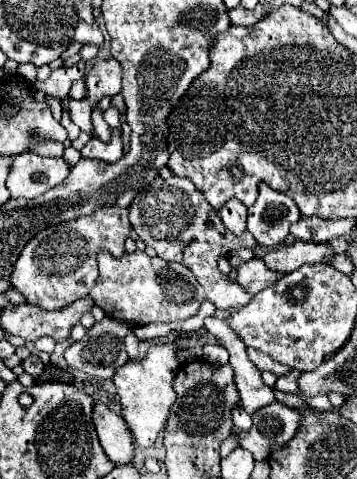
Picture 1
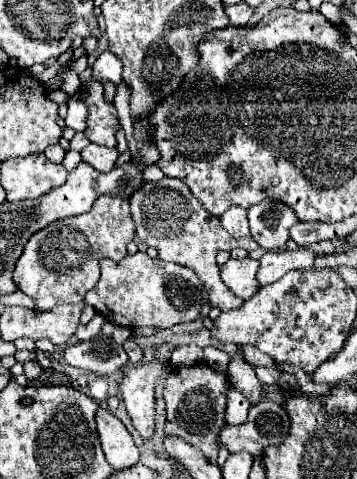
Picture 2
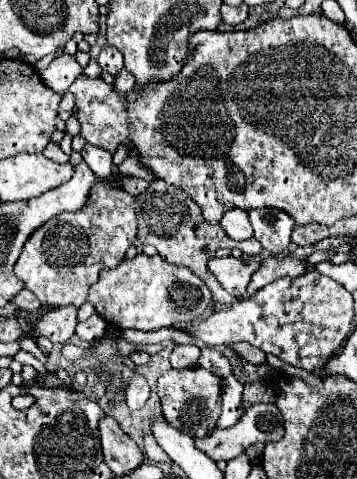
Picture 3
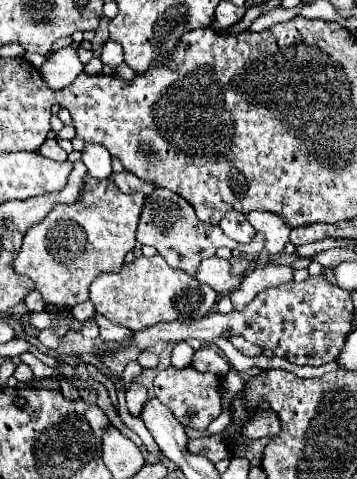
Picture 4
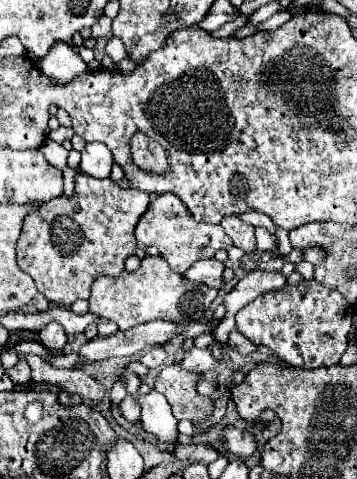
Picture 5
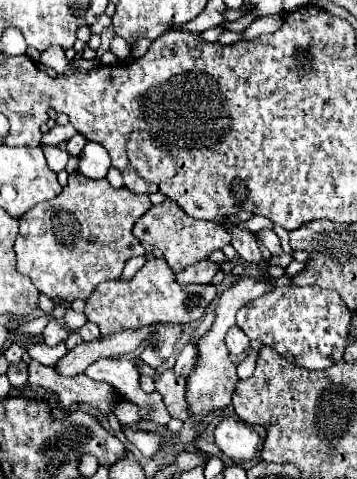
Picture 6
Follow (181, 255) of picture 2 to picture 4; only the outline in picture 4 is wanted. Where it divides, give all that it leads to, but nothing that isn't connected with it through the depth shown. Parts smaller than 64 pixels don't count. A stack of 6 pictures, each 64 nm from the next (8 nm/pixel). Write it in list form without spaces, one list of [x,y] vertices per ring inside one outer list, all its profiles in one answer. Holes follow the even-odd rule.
[[[156,188],[148,198],[146,204],[142,208],[140,214],[140,222],[138,222],[138,232],[136,232],[136,240],[140,244],[148,244],[154,246],[158,250],[158,254],[176,270],[182,270],[186,274],[194,274],[196,266],[200,264],[200,260],[204,258],[212,258],[214,252],[220,246],[228,246],[228,248],[240,248],[244,254],[260,254],[264,248],[264,236],[256,234],[254,240],[250,244],[236,244],[234,240],[230,240],[220,226],[212,226],[212,224],[204,224],[196,218],[194,208],[182,200],[182,196],[178,196],[176,192],[170,192],[166,188]]]

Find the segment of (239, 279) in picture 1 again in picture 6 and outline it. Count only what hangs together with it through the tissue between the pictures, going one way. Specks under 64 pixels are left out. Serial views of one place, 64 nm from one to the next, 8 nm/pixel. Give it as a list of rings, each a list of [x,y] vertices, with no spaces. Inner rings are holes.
[[[202,260],[202,262],[196,262],[188,268],[184,268],[182,272],[176,274],[176,282],[178,284],[210,284],[212,276],[220,270],[220,266],[216,262],[210,262],[210,260]]]

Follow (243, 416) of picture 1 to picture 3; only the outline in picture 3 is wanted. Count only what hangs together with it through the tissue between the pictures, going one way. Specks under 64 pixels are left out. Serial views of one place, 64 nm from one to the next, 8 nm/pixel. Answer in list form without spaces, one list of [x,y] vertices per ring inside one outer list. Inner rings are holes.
[[[230,374],[222,380],[222,414],[216,422],[216,428],[228,428],[234,426],[240,416],[244,414],[242,410],[242,382]]]

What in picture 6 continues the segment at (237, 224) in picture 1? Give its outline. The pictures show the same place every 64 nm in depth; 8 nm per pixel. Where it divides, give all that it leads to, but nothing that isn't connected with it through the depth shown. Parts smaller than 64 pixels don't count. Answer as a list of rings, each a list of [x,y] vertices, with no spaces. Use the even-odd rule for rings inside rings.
[[[230,224],[228,232],[232,234],[232,246],[234,250],[238,252],[238,256],[248,262],[248,264],[260,264],[262,262],[262,254],[258,250],[258,244],[256,244],[256,238],[252,232],[248,230],[240,230],[238,226]]]

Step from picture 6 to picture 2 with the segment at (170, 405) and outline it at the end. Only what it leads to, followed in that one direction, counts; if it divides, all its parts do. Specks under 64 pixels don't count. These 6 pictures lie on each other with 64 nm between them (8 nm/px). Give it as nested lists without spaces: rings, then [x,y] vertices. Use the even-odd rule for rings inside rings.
[[[204,364],[172,370],[164,380],[164,402],[166,402],[166,426],[168,436],[180,436],[186,442],[200,448],[208,460],[216,462],[218,442],[216,436],[224,428],[224,410],[226,410],[226,392],[228,392],[228,374],[214,372]]]

